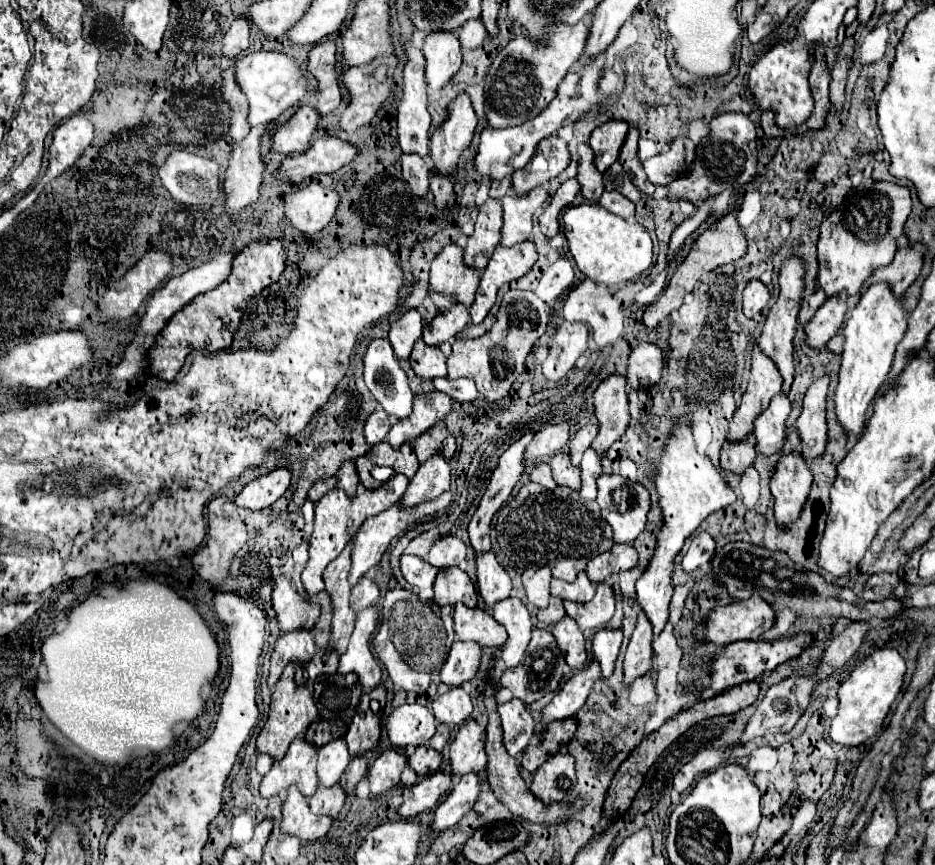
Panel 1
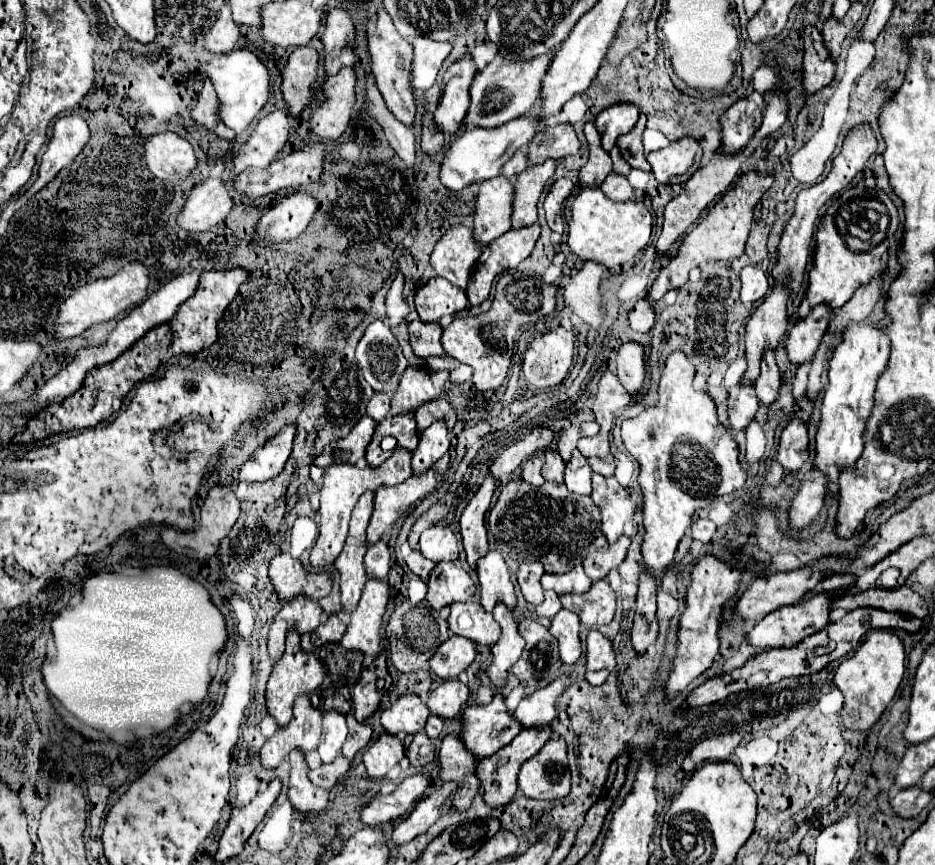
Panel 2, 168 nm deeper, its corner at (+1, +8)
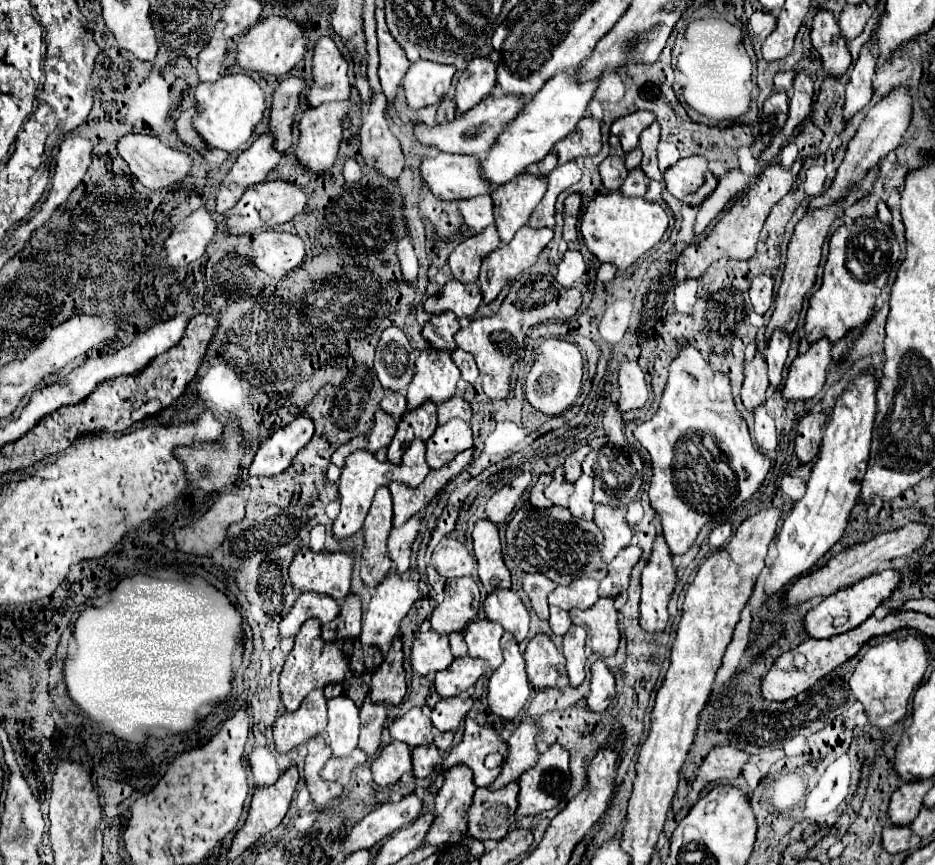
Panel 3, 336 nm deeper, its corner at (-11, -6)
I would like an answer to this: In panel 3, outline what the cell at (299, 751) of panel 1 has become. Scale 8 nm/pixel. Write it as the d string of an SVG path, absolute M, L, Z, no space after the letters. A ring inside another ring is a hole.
M313 690L299 710L285 712L277 718L273 728L275 750L289 754L293 748L309 742L315 736L323 736L327 726L327 700L323 690Z

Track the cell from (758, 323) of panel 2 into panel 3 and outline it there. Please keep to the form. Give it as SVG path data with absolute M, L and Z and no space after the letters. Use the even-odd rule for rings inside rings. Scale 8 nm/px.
M871 170L861 182L859 186L843 200L839 202L837 206L831 206L831 208L823 208L823 210L813 210L809 212L807 216L803 216L799 220L799 224L795 226L795 232L793 232L793 238L789 242L789 250L787 250L787 262L785 262L785 272L783 272L783 282L777 290L777 298L775 298L775 312L765 328L765 342L771 338L771 332L775 332L775 328L783 328L783 332L787 332L789 336L793 334L795 326L797 326L797 320L799 320L799 312L801 312L801 306L803 306L803 300L805 296L809 294L809 290L813 288L815 284L815 272L817 272L817 266L821 262L821 246L827 238L827 232L829 232L829 226L831 222L837 218L837 214L845 208L845 206L851 206L855 204L861 196L865 196L867 192L871 192L873 188L873 182L877 178L877 170Z

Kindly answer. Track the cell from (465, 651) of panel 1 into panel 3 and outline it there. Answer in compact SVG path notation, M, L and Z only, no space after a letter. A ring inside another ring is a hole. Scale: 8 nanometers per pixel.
M463 656L455 658L449 668L443 672L437 672L435 676L435 690L439 696L449 698L449 696L459 696L461 692L469 690L479 676L485 672L485 662L479 658Z

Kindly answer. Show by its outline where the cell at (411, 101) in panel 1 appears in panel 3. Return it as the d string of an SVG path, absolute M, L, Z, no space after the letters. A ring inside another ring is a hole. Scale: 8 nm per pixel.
M377 8L375 18L377 18L377 38L379 38L379 58L381 58L379 80L385 96L389 100L395 100L411 62L407 62L407 54L403 52L403 48L399 48L399 42L391 36L385 22L385 10Z

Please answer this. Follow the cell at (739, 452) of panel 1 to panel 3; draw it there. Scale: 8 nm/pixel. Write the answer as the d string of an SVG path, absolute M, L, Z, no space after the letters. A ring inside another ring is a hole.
M757 352L751 364L745 364L745 382L741 388L743 406L749 412L755 412L757 406L765 404L769 380L767 380L767 364L765 358Z

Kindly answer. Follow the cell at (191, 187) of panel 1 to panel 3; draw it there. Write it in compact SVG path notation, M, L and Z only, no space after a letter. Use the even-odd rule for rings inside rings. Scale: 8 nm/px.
M127 134L119 140L117 144L119 154L123 156L123 160L129 164L131 172L141 180L141 184L145 184L147 188L167 188L173 186L177 182L181 182L183 178L187 178L193 170L193 158L187 152L175 150L167 144L163 144L159 138L155 136L143 136L143 134Z

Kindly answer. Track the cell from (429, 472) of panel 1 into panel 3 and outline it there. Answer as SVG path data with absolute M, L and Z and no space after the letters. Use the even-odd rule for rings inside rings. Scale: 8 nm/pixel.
M449 420L437 426L435 434L427 440L427 464L431 470L447 466L459 452L473 446L473 436L469 424L463 420Z

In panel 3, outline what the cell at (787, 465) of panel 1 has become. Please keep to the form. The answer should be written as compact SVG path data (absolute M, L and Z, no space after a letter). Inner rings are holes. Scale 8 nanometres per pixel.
M811 412L805 414L797 424L797 436L795 436L795 454L801 464L813 462L819 454L819 442L821 442L821 428L825 424L827 416L823 412Z

